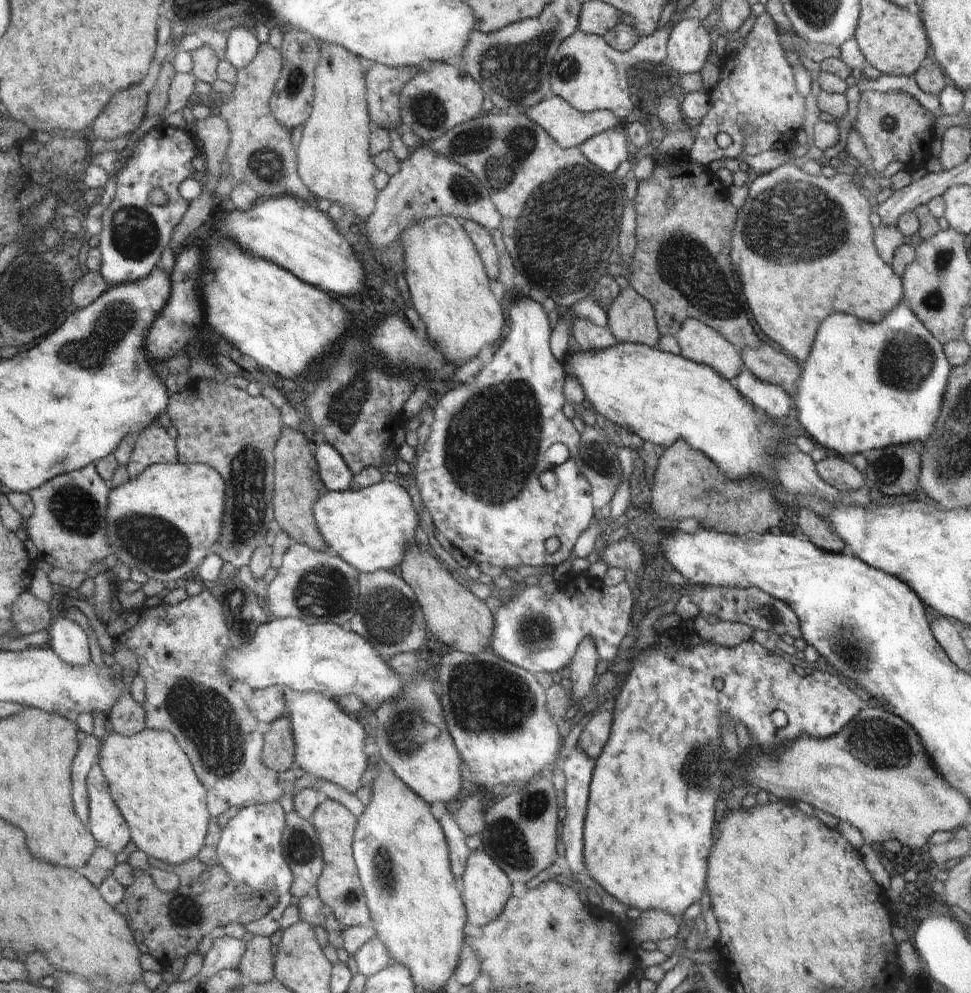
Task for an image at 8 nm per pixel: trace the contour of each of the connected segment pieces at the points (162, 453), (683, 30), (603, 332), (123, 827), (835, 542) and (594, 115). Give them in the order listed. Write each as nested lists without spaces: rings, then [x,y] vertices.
[[[158,421],[139,434],[139,440],[129,463],[131,479],[144,475],[151,467],[159,463],[177,464],[179,460],[177,440]]]
[[[682,19],[669,33],[664,66],[674,73],[696,73],[705,69],[710,54],[710,36],[695,19]]]
[[[571,319],[571,321],[573,344],[583,352],[602,351],[617,344],[616,338],[610,334],[612,330],[607,327],[601,328],[588,320]]]
[[[100,762],[89,775],[89,798],[91,832],[97,838],[98,844],[115,854],[120,854],[130,841],[133,841],[133,832],[113,798],[113,789]]]
[[[807,507],[800,509],[798,526],[802,530],[803,538],[808,536],[817,548],[825,552],[843,553],[847,551],[846,544],[833,532],[829,521],[821,515],[816,515]]]
[[[550,96],[543,99],[540,103],[534,104],[532,107],[522,109],[525,116],[540,125],[561,148],[568,149],[571,147],[579,147],[587,139],[602,133],[623,126],[621,118],[617,118],[616,114],[607,111],[591,111],[588,113],[579,112],[574,109],[568,101],[561,97]]]

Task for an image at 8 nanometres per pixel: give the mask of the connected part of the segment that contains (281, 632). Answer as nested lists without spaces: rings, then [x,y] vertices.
[[[293,617],[267,621],[260,625],[254,635],[248,636],[247,644],[240,649],[233,648],[227,657],[227,667],[235,679],[245,682],[249,691],[279,685],[297,692],[318,692],[334,699],[353,695],[365,706],[369,699],[381,704],[395,702],[407,688],[406,677],[396,673],[362,636],[333,623],[307,624]]]

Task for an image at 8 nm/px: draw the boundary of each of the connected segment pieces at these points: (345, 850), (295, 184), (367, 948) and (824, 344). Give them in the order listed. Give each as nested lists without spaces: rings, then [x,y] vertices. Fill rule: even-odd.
[[[327,798],[314,810],[310,819],[320,838],[324,869],[318,878],[316,894],[323,904],[329,906],[341,926],[351,927],[371,924],[370,912],[361,884],[360,874],[352,860],[352,836],[356,830],[356,818],[344,805]]]
[[[268,42],[260,43],[255,58],[244,69],[238,70],[238,76],[234,80],[234,94],[226,95],[227,100],[218,103],[219,113],[227,119],[232,132],[232,143],[229,149],[227,166],[217,171],[220,174],[217,180],[216,198],[227,200],[239,185],[248,184],[259,198],[277,198],[280,196],[292,196],[308,202],[310,192],[297,172],[297,150],[292,144],[292,130],[282,125],[268,107],[274,88],[283,70],[283,58],[280,50],[274,49]]]
[[[377,937],[362,944],[353,957],[356,970],[365,977],[377,974],[380,970],[394,964],[393,959],[390,958],[386,948]]]
[[[906,304],[895,307],[894,312],[886,314],[886,320],[881,319],[878,323],[864,322],[856,316],[836,312],[830,314],[830,320],[826,320],[826,324],[822,322],[820,328],[822,330],[817,332],[810,356],[801,362],[800,379],[794,393],[788,393],[781,385],[761,380],[742,368],[733,382],[741,396],[776,420],[783,420],[790,410],[796,410],[798,423],[816,445],[834,450],[845,458],[898,444],[920,443],[934,434],[952,366],[941,342]]]

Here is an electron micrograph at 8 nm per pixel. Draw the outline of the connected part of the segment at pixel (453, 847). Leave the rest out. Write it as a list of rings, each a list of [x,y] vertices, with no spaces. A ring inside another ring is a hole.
[[[450,812],[442,814],[440,824],[445,832],[454,877],[458,878],[460,882],[461,875],[465,870],[465,862],[471,854],[471,850],[466,846],[465,835],[460,831],[454,816]]]

